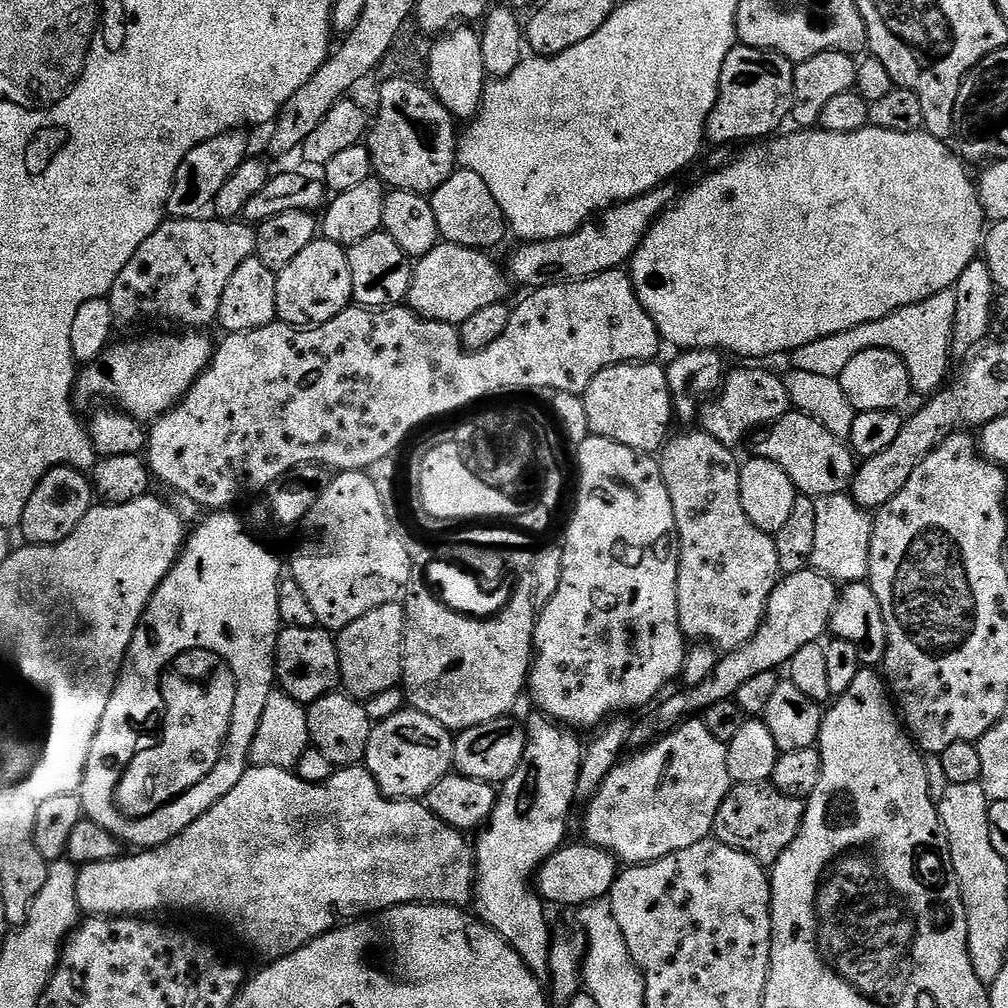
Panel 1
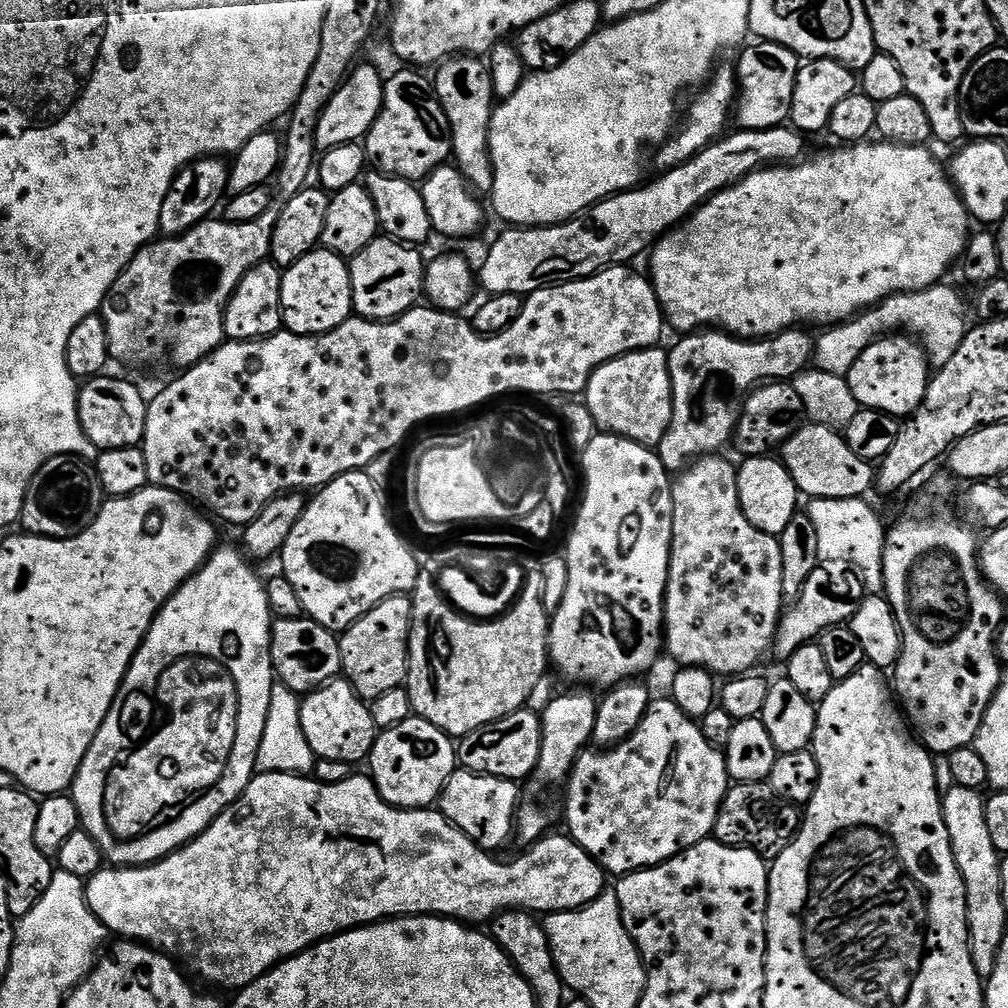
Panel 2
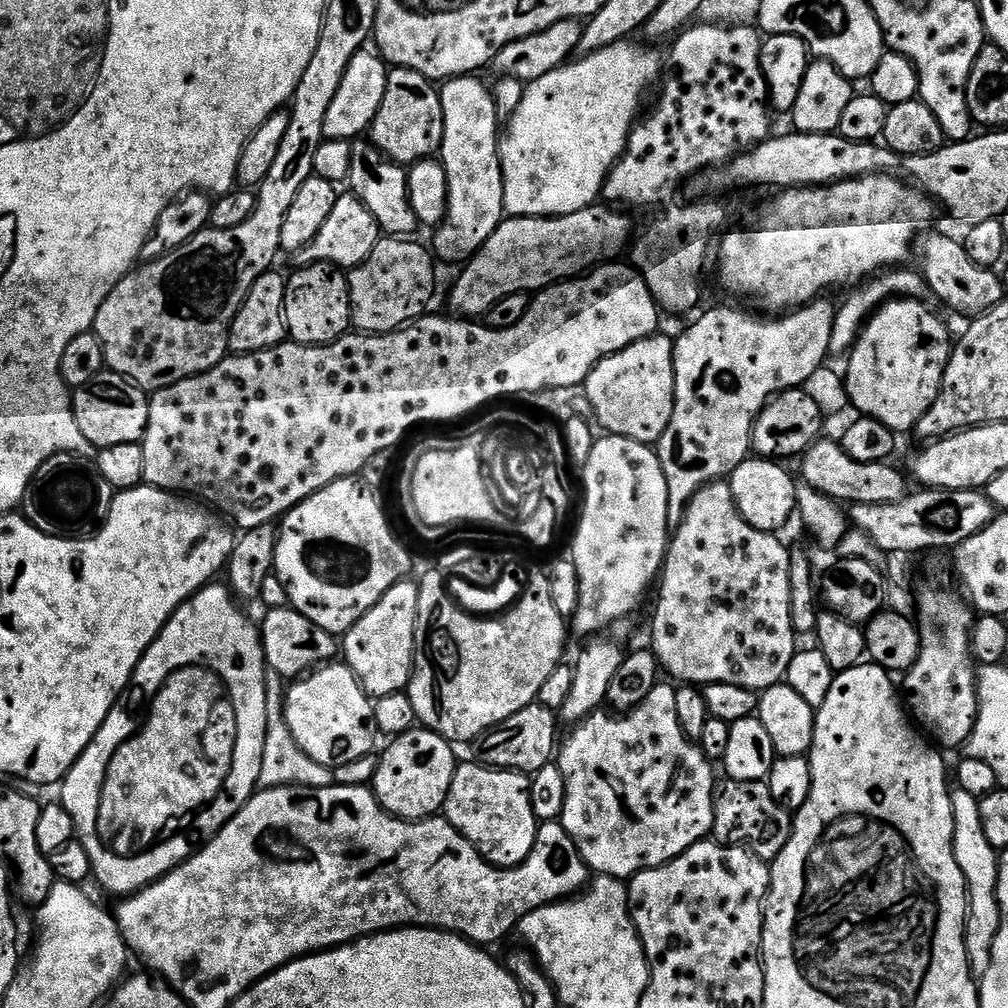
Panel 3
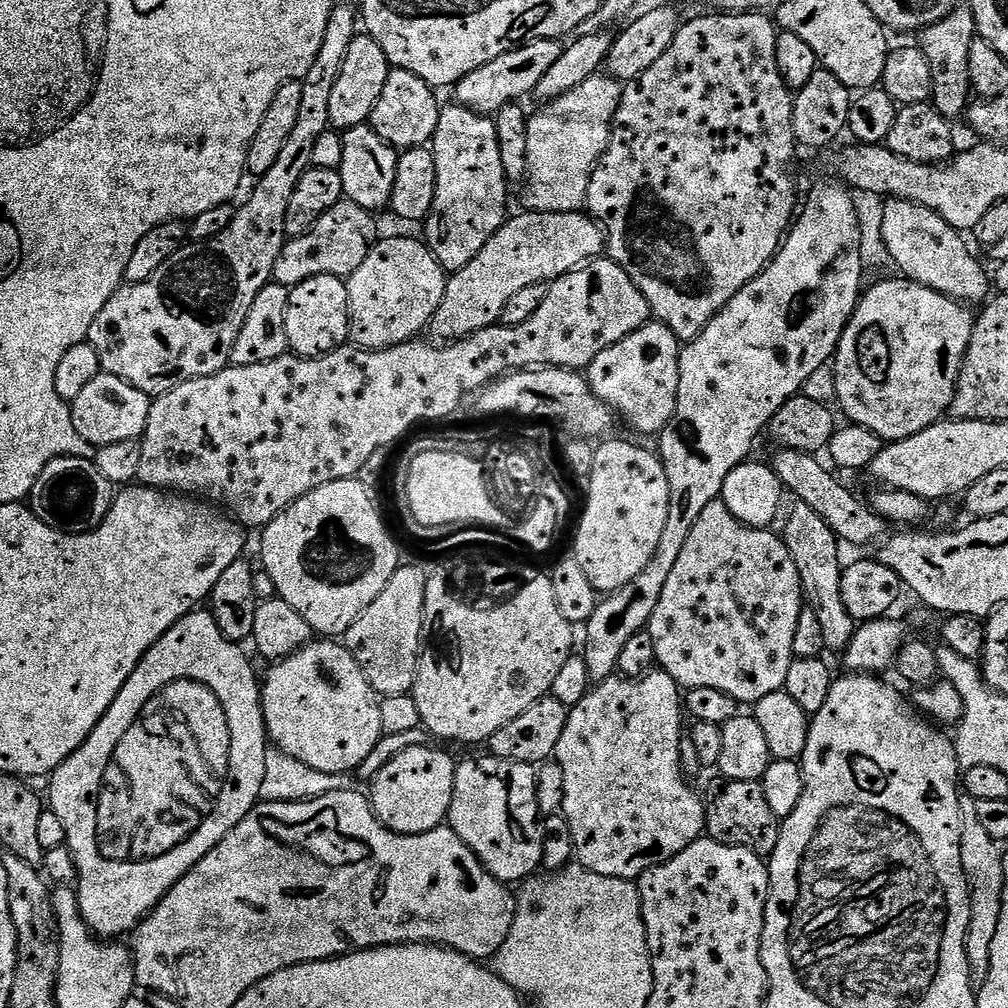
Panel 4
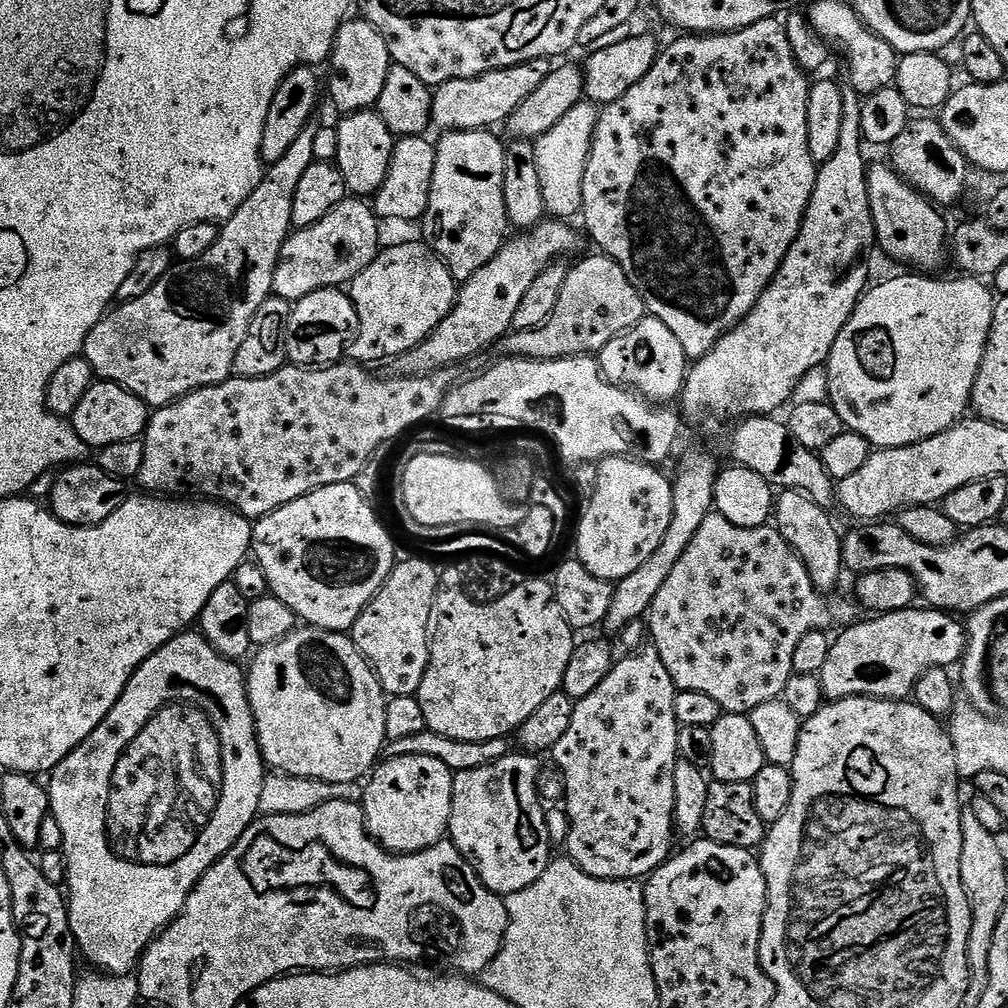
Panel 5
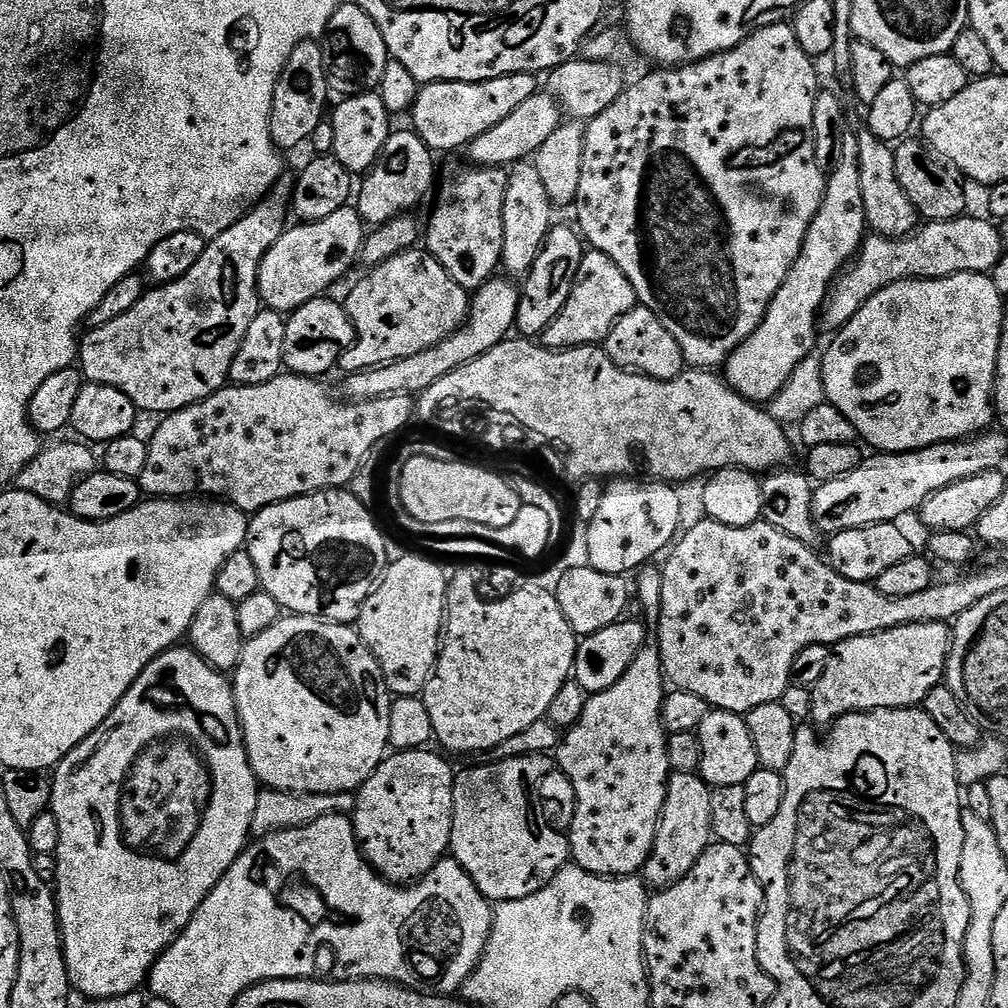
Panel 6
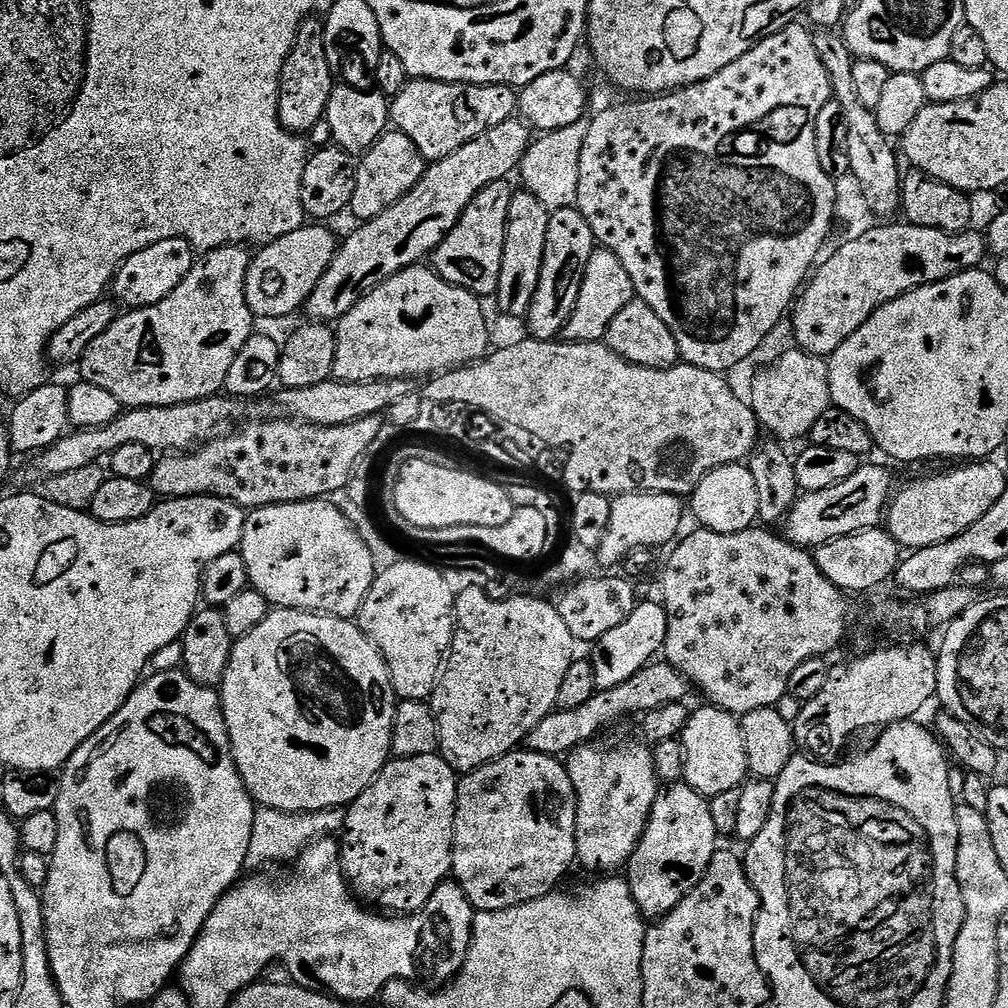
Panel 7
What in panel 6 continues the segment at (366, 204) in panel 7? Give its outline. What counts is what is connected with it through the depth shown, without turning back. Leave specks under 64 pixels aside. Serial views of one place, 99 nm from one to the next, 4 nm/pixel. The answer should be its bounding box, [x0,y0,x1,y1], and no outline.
[354,130,437,225]

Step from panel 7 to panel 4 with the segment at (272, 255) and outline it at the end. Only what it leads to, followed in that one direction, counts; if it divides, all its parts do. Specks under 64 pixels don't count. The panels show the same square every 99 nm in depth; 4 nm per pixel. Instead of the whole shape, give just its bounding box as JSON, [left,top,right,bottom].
[273,198,377,290]

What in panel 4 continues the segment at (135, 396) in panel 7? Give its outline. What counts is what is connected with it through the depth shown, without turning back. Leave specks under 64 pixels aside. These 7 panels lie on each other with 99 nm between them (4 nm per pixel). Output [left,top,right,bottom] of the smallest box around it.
[87,2,358,398]

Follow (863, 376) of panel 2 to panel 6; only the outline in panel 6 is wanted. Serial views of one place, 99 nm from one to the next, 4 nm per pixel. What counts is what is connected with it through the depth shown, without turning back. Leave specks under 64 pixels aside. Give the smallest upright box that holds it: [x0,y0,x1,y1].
[822,272,1006,453]

